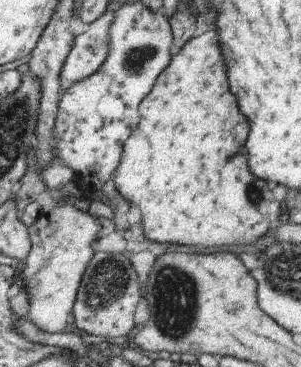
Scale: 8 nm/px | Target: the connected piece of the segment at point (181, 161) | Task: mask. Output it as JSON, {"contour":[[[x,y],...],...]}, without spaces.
{"contour":[[[205,32],[201,36],[196,38],[190,38],[182,48],[179,49],[177,54],[170,58],[167,66],[157,75],[151,90],[141,99],[138,104],[138,113],[140,116],[140,121],[137,126],[133,129],[133,132],[125,139],[122,144],[122,153],[120,154],[120,159],[117,168],[112,174],[113,184],[115,190],[119,193],[119,196],[126,200],[128,204],[135,204],[139,208],[141,215],[140,224],[142,226],[142,234],[147,240],[152,240],[153,242],[170,242],[171,244],[183,244],[183,246],[200,246],[203,248],[218,248],[219,246],[249,246],[262,236],[269,234],[276,224],[279,224],[277,217],[281,218],[281,208],[279,207],[279,201],[277,201],[269,188],[259,188],[257,184],[261,184],[257,178],[253,178],[253,174],[249,174],[247,170],[247,160],[245,160],[245,154],[237,154],[237,158],[233,158],[233,162],[225,162],[219,172],[211,174],[211,178],[207,176],[207,182],[201,180],[197,176],[197,172],[191,168],[193,164],[193,156],[197,158],[199,154],[199,146],[205,144],[205,140],[211,140],[207,136],[231,136],[231,138],[237,138],[237,136],[247,136],[247,122],[245,118],[237,112],[235,108],[235,102],[233,102],[233,96],[227,92],[227,84],[225,84],[225,68],[223,68],[223,62],[221,62],[221,54],[219,54],[219,46],[217,46],[217,38],[215,38],[215,32]]]}

